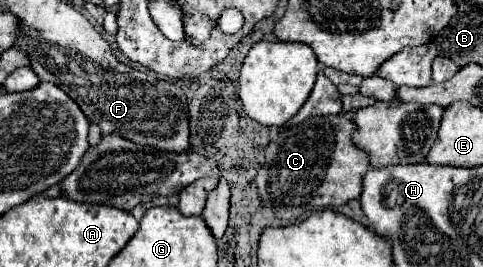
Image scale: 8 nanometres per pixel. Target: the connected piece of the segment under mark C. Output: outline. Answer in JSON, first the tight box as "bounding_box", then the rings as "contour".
{"bounding_box":[255,116,369,226],"contour":[[[315,116],[301,124],[289,128],[267,128],[267,146],[265,160],[255,176],[255,186],[259,192],[261,204],[267,208],[267,216],[275,216],[279,226],[289,226],[305,220],[313,210],[325,206],[343,206],[361,194],[363,174],[369,170],[369,158],[355,144],[351,144],[353,124],[345,116]]]}

